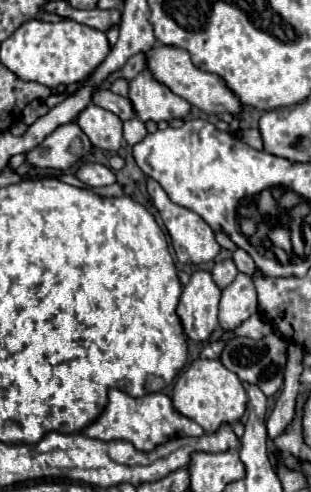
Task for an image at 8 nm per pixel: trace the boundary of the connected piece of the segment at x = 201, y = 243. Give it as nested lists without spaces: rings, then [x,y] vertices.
[[[149,179],[149,181],[147,181],[147,191],[149,191],[149,195],[153,197],[153,203],[155,203],[155,207],[157,207],[159,215],[161,215],[161,219],[163,219],[167,231],[169,231],[169,237],[171,237],[171,243],[173,243],[173,249],[175,249],[177,259],[179,259],[181,263],[185,263],[185,265],[199,265],[199,263],[213,261],[221,247],[219,247],[219,243],[215,241],[211,227],[209,227],[197,213],[193,213],[191,209],[185,209],[185,207],[181,207],[181,205],[175,205],[175,203],[167,197],[167,193],[163,191],[163,187],[161,187],[155,179]]]

